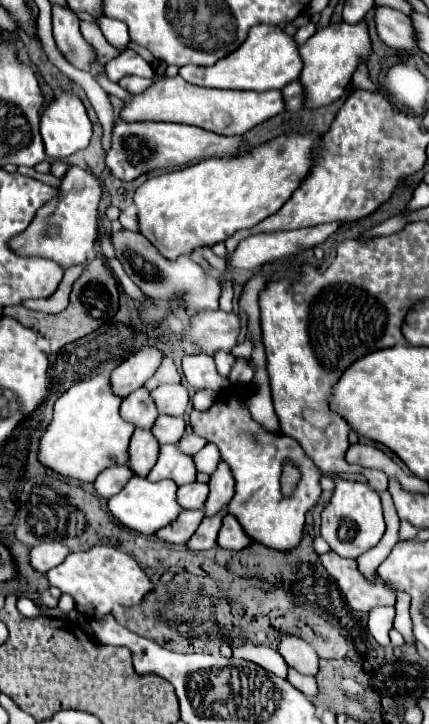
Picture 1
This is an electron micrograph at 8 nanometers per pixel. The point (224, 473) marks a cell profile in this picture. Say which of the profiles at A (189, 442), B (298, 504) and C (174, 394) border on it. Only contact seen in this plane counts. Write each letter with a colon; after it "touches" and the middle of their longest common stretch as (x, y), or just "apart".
A: apart
B: touches (233, 478)
C: apart

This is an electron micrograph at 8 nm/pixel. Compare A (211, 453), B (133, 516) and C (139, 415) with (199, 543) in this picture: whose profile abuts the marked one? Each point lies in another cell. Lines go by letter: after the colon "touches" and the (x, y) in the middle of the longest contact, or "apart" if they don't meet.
A: apart
B: apart
C: apart

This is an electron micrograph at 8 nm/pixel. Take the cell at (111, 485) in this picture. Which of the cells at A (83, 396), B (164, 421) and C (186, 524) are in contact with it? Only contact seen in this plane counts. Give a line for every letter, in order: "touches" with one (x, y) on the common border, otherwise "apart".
A: touches (107, 468)
B: apart
C: apart

